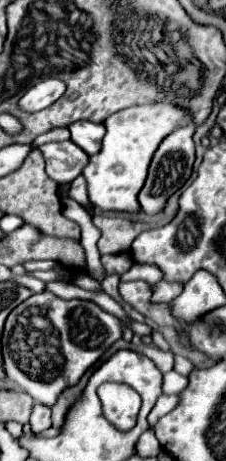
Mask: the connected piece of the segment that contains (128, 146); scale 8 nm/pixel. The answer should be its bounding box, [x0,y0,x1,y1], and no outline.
[83,103,187,213]

